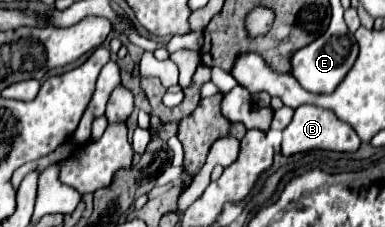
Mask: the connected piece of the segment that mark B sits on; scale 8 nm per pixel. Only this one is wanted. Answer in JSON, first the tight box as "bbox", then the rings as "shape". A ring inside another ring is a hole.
{"bbox":[282,106,360,158],"shape":[[[300,106],[294,112],[292,122],[284,128],[282,132],[282,154],[286,158],[300,154],[300,152],[308,152],[308,150],[332,150],[332,152],[356,152],[360,148],[360,140],[356,136],[356,132],[348,126],[342,124],[342,120],[338,120],[334,116],[334,112],[318,108],[318,106]]]}

